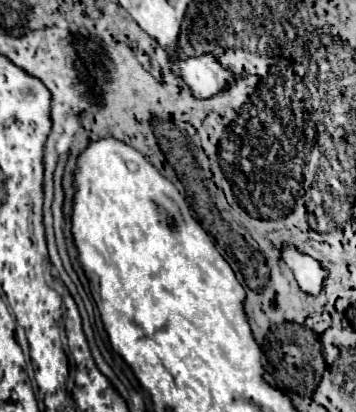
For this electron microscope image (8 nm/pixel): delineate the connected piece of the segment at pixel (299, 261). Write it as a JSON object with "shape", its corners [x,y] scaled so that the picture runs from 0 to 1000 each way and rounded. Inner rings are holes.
{"shape":[[[792,595],[792,629],[820,653],[848,711],[871,721],[893,721],[921,677],[921,658],[904,638],[860,614],[843,614],[826,595]]]}

